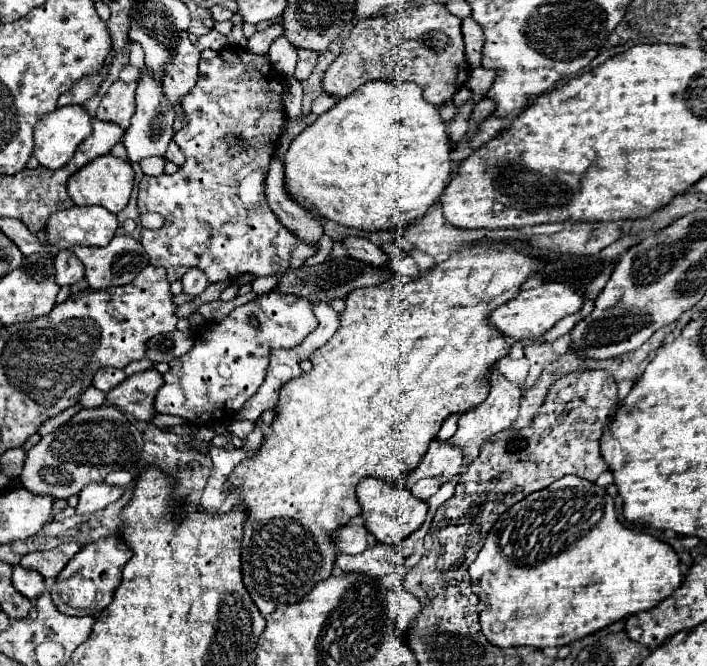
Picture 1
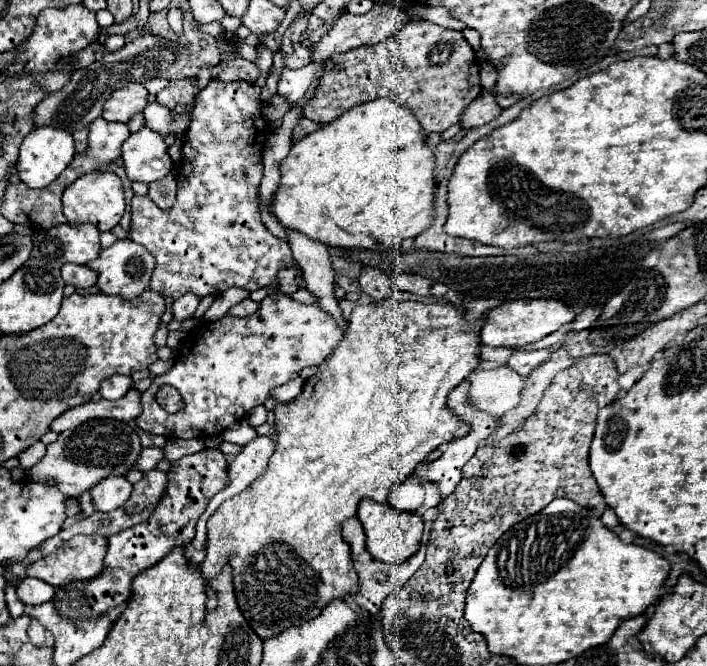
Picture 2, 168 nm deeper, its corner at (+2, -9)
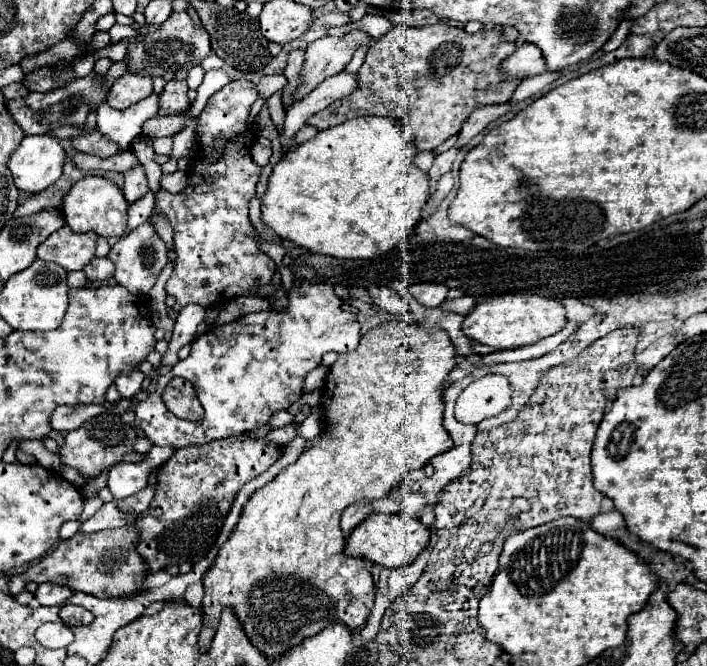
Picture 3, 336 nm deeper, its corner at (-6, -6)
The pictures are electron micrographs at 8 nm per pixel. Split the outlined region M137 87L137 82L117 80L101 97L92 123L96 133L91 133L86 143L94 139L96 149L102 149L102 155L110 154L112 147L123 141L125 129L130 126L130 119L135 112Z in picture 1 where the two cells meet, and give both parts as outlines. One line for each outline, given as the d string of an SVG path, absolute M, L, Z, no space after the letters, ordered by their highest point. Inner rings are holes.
M114 81L101 97L98 110L95 113L96 118L118 123L118 126L123 127L123 130L128 129L136 108L137 87L137 82Z
M93 116L92 129L96 129L96 133L91 133L86 138L86 143L90 143L90 139L94 139L96 149L102 149L102 155L110 154L110 150L114 145L123 141L125 130L118 126L118 123L111 123Z

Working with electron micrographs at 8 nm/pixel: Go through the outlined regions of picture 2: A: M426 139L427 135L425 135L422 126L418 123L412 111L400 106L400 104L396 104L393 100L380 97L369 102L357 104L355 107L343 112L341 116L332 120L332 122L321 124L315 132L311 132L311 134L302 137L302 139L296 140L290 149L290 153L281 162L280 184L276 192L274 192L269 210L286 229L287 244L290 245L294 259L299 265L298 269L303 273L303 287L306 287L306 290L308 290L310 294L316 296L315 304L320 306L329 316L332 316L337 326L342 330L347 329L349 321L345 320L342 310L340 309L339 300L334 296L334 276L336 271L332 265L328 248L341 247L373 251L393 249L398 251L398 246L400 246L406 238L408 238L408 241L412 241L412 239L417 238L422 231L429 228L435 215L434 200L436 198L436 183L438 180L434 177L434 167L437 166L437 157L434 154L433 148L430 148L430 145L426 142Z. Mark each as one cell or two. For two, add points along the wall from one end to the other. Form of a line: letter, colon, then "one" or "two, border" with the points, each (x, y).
A: two, border (285, 228), (288, 227), (300, 231), (322, 241), (328, 247)

